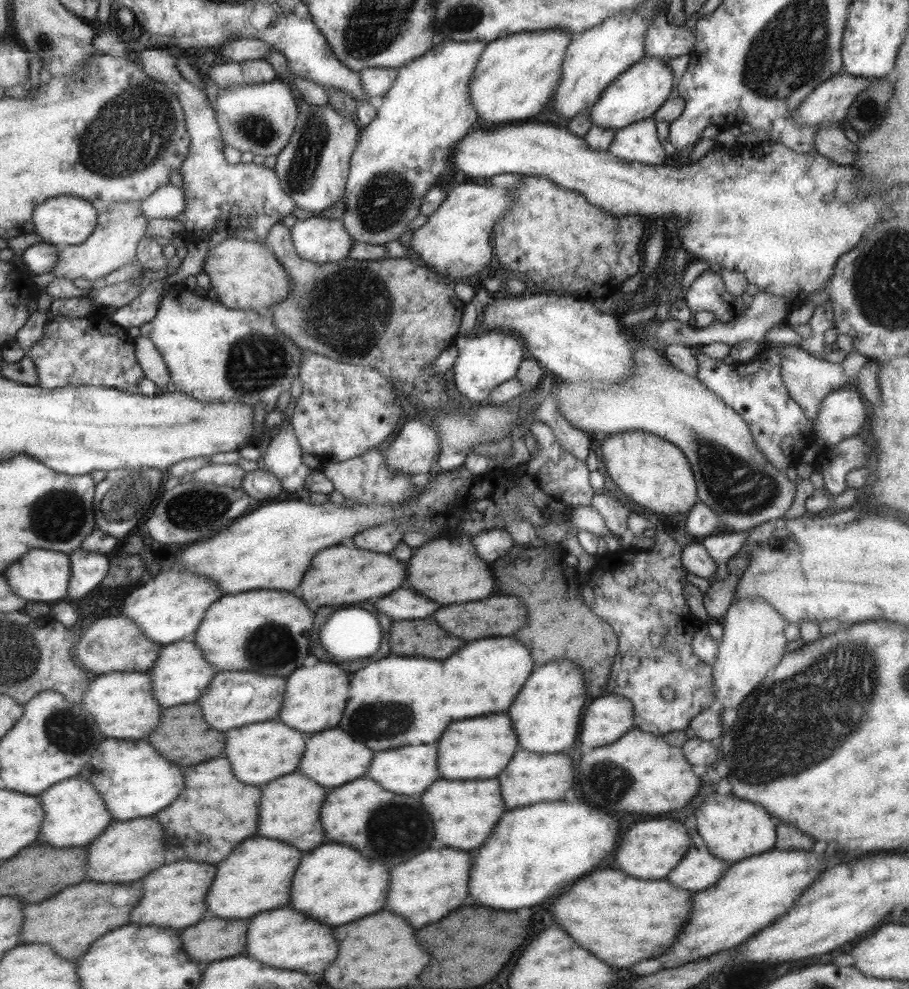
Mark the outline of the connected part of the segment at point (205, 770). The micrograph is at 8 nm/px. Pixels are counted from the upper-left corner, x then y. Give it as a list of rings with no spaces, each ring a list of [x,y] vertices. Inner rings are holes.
[[[222,756],[210,762],[202,762],[194,768],[190,766],[184,772],[186,778],[182,796],[178,796],[166,810],[156,816],[164,826],[166,864],[178,860],[216,864],[222,862],[236,848],[236,844],[256,834],[262,792],[256,786],[244,786],[238,782],[230,766],[230,760]]]

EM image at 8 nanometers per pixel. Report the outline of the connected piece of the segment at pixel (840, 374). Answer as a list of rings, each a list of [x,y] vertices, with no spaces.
[[[769,344],[766,346],[776,349],[782,355],[781,377],[788,389],[790,396],[804,410],[804,414],[813,422],[818,418],[818,410],[822,406],[822,400],[829,396],[830,393],[844,388],[852,378],[844,372],[842,363],[834,363],[825,359],[818,359],[812,354],[808,354],[805,350],[798,347],[787,346],[787,344]]]

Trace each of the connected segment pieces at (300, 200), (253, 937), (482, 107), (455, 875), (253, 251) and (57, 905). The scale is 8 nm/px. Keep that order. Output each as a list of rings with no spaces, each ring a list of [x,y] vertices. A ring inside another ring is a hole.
[[[300,100],[296,130],[288,145],[278,154],[273,168],[280,179],[280,186],[294,198],[296,206],[316,215],[343,198],[351,156],[356,151],[361,129],[356,120],[342,115],[329,102],[310,105],[308,101]]]
[[[280,907],[278,910],[262,911],[252,917],[248,926],[246,950],[244,954],[276,968],[304,970],[304,972],[324,972],[334,960],[336,942],[330,926],[322,926],[294,908]]]
[[[559,29],[515,33],[487,44],[470,78],[470,104],[478,112],[478,125],[499,126],[520,122],[550,108],[571,36]]]
[[[426,850],[418,856],[398,864],[390,870],[390,892],[386,910],[400,914],[414,928],[428,926],[430,922],[442,920],[448,912],[456,910],[468,896],[468,872],[470,872],[470,854],[460,850]]]
[[[227,238],[207,252],[202,268],[208,274],[212,289],[217,292],[220,303],[231,309],[270,309],[274,304],[286,300],[293,290],[293,282],[284,265],[270,247],[258,240]]]
[[[82,882],[68,886],[40,904],[24,908],[24,927],[20,933],[21,944],[40,942],[50,944],[60,958],[78,960],[102,934],[120,928],[128,922],[128,914],[142,896],[142,882],[132,884],[98,884]]]

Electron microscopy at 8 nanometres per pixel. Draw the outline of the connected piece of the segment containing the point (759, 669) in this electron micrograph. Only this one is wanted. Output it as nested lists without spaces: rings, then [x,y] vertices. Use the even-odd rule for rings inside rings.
[[[736,598],[721,622],[724,626],[724,636],[720,640],[718,655],[716,655],[716,661],[712,667],[712,676],[714,676],[712,686],[714,686],[714,698],[716,698],[714,709],[723,714],[724,711],[732,710],[734,706],[741,704],[780,663],[786,654],[786,645],[788,645],[788,640],[785,637],[788,623],[782,619],[782,614],[774,606],[770,606],[762,598]]]

